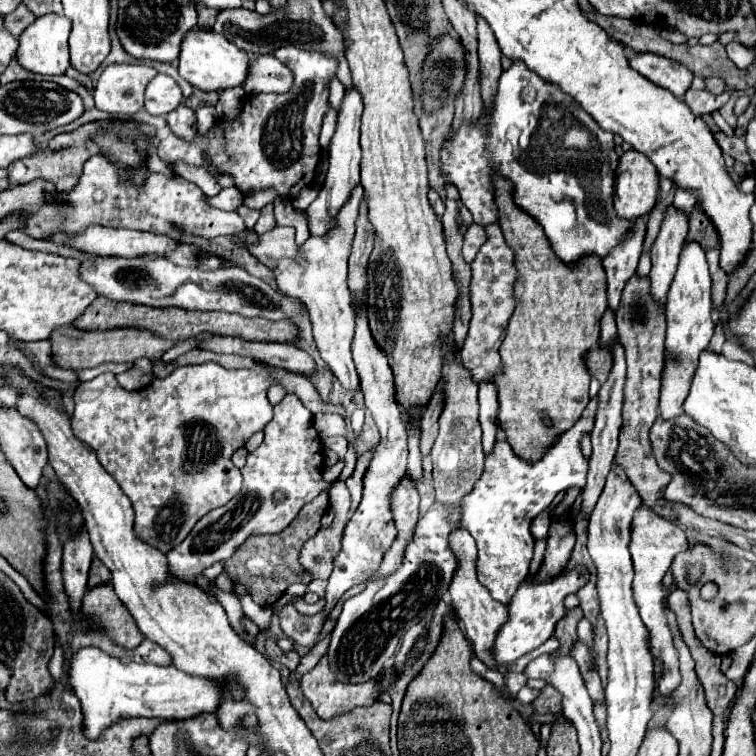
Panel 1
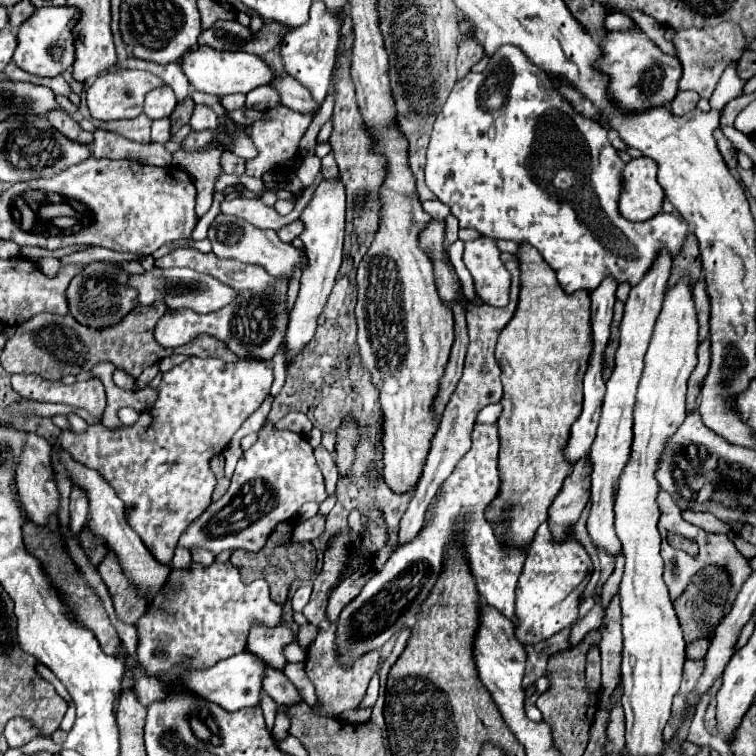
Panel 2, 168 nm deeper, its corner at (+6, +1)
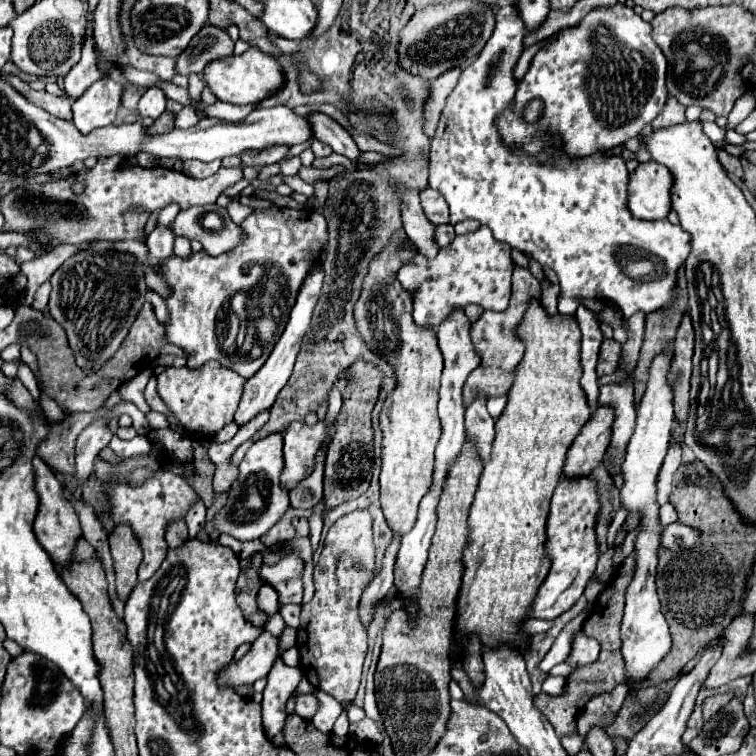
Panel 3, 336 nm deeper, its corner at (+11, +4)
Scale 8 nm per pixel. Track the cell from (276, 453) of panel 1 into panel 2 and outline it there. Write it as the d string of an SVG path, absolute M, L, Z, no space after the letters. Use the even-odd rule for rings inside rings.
M265 423L257 435L257 443L239 459L227 493L185 529L179 547L189 551L201 547L215 555L227 549L259 551L277 523L291 519L309 501L321 505L327 499L325 479L307 439L293 431L277 429L273 423Z

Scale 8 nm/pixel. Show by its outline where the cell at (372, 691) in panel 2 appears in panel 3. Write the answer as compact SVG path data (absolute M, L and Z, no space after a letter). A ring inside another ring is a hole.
M345 708L343 709L343 712L340 715L340 717L338 717L338 719L336 720L332 732L337 736L346 736L348 734L348 731L349 731L349 721L347 710Z

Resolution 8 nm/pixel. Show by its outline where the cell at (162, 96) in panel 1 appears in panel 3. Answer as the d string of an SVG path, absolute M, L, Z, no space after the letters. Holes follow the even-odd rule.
M156 86L148 88L144 92L144 96L140 98L140 102L138 102L138 114L142 118L150 116L150 118L156 120L164 110L166 110L166 96L164 96L164 92L160 88L156 88Z

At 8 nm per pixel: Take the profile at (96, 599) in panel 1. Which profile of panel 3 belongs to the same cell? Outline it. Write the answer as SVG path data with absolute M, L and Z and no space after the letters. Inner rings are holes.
M118 524L110 532L110 552L116 570L116 590L122 600L128 598L132 586L138 582L138 566L142 562L142 548L130 524Z

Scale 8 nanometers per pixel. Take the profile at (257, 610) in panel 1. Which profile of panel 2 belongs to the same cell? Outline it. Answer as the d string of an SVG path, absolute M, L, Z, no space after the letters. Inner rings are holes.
M255 621L249 629L247 647L249 647L251 653L265 659L269 665L283 671L283 667L287 663L285 657L283 657L283 647L291 641L293 641L293 631L287 625L283 625L283 627L265 627L265 625L259 625Z

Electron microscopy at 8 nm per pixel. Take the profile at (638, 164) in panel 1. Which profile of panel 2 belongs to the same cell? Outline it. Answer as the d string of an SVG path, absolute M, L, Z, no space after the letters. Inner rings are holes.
M649 157L631 159L623 169L623 193L619 211L629 221L647 221L663 205L663 189L657 183L657 165Z

